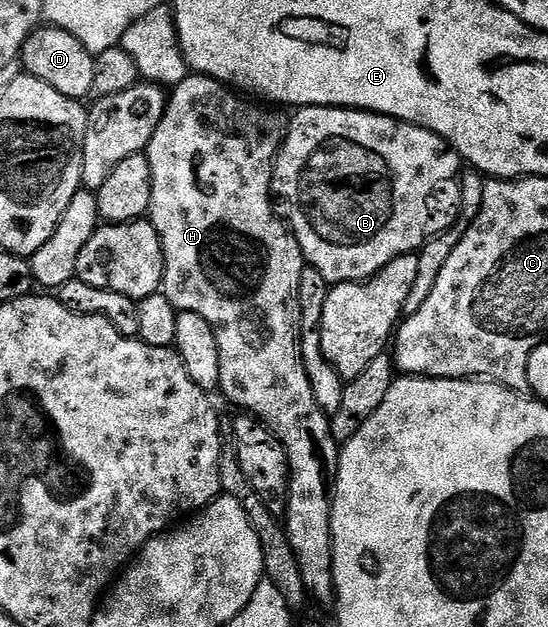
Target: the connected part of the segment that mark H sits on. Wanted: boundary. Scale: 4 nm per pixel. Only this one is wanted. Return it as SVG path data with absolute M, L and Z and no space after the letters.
M194 73L190 75L183 82L178 85L173 86L172 92L169 94L167 103L166 103L166 115L162 118L162 121L156 127L156 131L152 135L152 139L148 143L146 148L146 158L148 163L152 167L152 203L150 204L150 212L148 214L148 220L151 225L156 227L156 231L160 235L162 240L162 250L164 251L164 263L166 264L166 270L162 276L162 288L161 292L165 293L169 301L177 307L178 310L184 313L195 313L200 315L200 319L208 319L208 323L212 328L214 328L214 334L216 335L216 343L220 347L220 393L221 396L226 396L228 400L231 401L234 405L239 405L239 410L245 411L247 414L253 415L258 418L262 424L269 427L276 436L282 440L282 446L286 449L286 454L290 460L290 501L286 504L286 515L284 518L284 528L288 539L292 543L292 551L296 555L296 563L300 563L300 575L304 578L304 583L306 584L306 592L311 598L314 597L319 601L320 604L326 605L326 607L333 606L334 604L334 544L332 543L332 494L334 492L334 477L338 474L338 454L340 452L339 442L332 439L332 431L330 430L330 418L326 416L325 413L321 413L318 410L318 404L316 399L312 395L312 387L308 383L308 375L304 371L302 366L302 350L300 348L300 314L298 311L298 284L300 283L300 275L302 274L304 268L304 258L300 247L298 246L298 240L294 238L294 234L290 232L287 222L283 220L281 216L278 217L274 214L274 209L276 210L275 202L272 200L272 190L274 188L274 161L278 158L278 150L281 149L282 143L284 140L284 121L281 121L276 114L273 113L270 108L265 104L259 103L257 100L254 101L245 101L243 94L241 92L235 91L231 86L217 81L215 77L206 77L203 73Z

